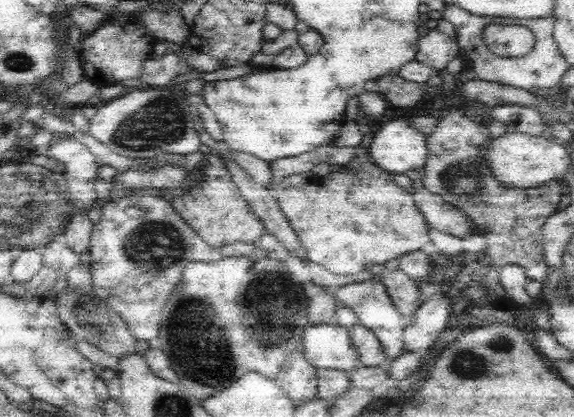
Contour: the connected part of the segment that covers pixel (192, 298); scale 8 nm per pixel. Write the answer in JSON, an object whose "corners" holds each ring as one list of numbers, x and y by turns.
{"corners":[[258,251,250,256,223,257,215,263,189,262,180,284,163,308,156,342,170,358,172,368,180,378,179,384,196,400,204,400,220,389,228,388,230,380,234,382,246,372,258,372,275,380,287,356,300,350,304,331,309,325,307,298,300,286,294,286,285,264]]}

